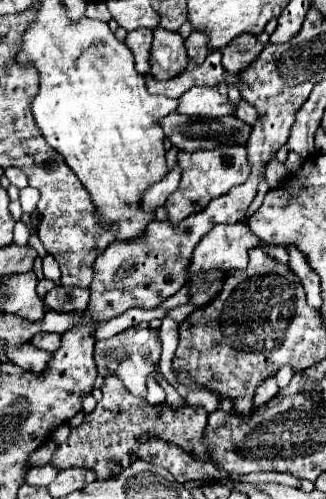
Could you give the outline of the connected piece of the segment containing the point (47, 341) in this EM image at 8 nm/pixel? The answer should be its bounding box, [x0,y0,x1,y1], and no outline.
[30,333,60,353]

